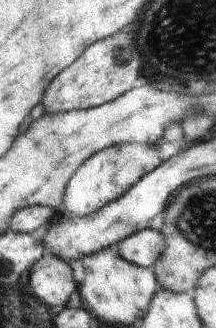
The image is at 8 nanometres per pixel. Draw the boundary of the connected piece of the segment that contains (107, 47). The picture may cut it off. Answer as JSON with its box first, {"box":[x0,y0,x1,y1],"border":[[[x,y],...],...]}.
{"box":[43,33,141,113],"border":[[[121,33],[113,39],[93,45],[93,49],[89,49],[89,53],[85,53],[85,57],[77,61],[77,65],[65,69],[65,73],[61,73],[61,77],[57,77],[57,81],[53,81],[53,85],[49,87],[43,105],[49,113],[67,113],[108,104],[137,85],[141,69],[141,53],[133,37],[129,33]]]}

